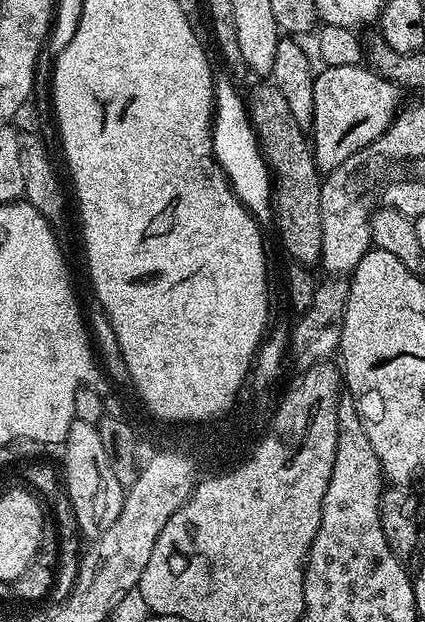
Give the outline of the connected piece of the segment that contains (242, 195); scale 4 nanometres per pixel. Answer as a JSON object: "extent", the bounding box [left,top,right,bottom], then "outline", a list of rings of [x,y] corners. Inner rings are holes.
{"extent":[211,71,273,226],"outline":[[[228,71],[214,73],[215,112],[212,115],[211,139],[214,156],[240,202],[261,226],[273,222],[272,173],[261,151],[257,135],[247,113],[246,101]]]}

